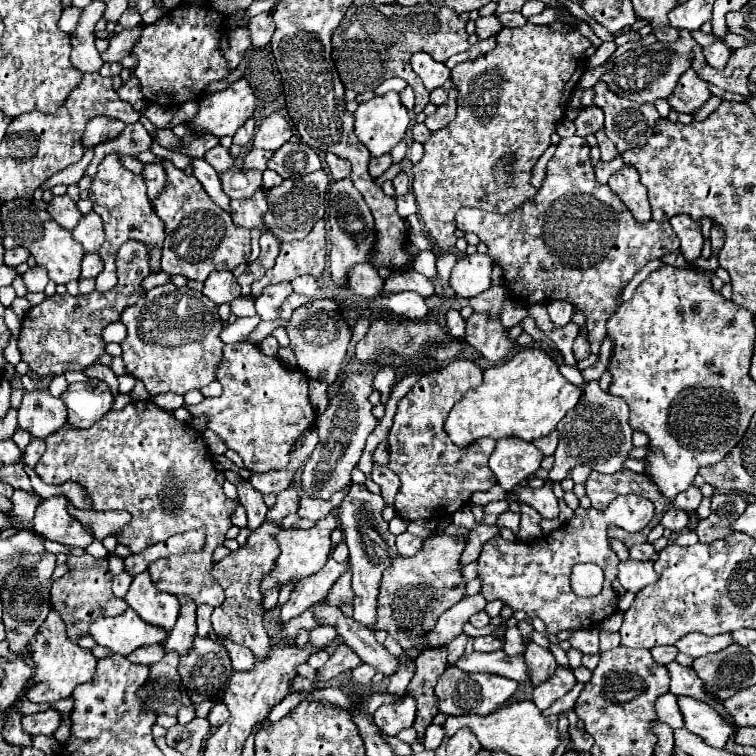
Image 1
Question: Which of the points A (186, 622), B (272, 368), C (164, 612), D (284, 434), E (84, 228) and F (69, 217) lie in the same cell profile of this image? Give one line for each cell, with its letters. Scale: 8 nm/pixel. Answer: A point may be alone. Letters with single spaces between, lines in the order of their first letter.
A
B D
C
E
F

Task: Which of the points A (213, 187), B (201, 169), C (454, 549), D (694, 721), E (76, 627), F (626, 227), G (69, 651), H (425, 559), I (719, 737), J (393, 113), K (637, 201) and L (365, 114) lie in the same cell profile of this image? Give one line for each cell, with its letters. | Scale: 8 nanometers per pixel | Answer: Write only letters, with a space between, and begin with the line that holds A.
A B
C H
D I
E
F
G
J L
K

